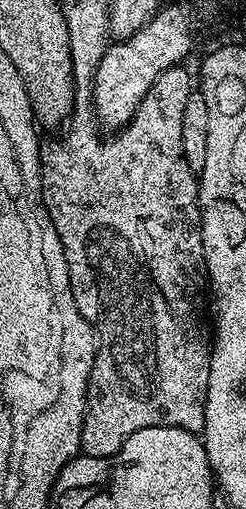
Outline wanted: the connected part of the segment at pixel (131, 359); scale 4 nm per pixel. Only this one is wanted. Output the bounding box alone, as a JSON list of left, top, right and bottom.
[41,64,212,458]

